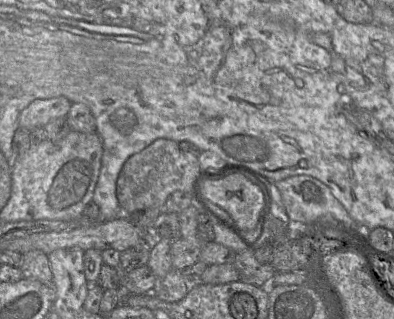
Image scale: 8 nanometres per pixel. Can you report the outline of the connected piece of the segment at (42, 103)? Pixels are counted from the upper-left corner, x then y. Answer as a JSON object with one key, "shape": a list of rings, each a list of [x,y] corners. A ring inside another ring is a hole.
{"shape":[[[64,96],[36,99],[21,111],[18,126],[29,130],[44,127],[53,119],[66,117],[72,104]]]}

